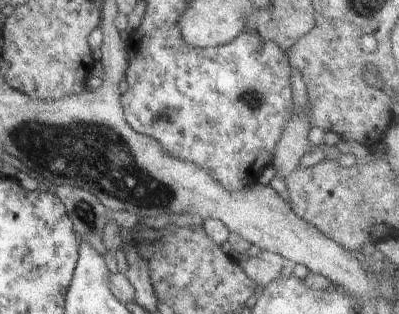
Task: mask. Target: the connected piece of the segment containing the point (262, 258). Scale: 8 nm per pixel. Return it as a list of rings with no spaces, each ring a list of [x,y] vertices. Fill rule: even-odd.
[[[263,249],[256,260],[242,262],[242,268],[260,289],[280,277],[280,272],[286,264],[289,264],[288,261],[278,253]]]

